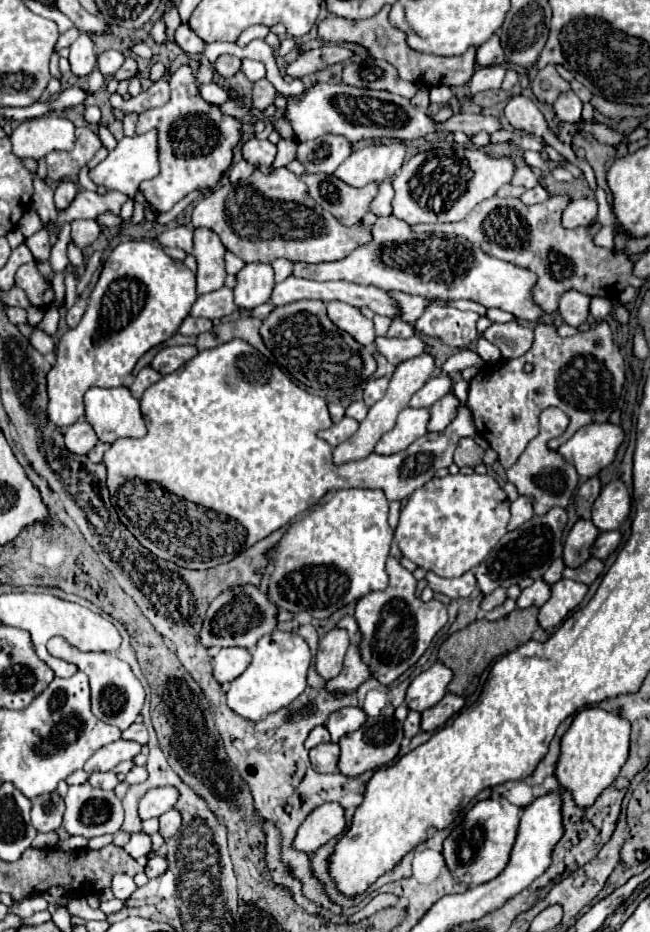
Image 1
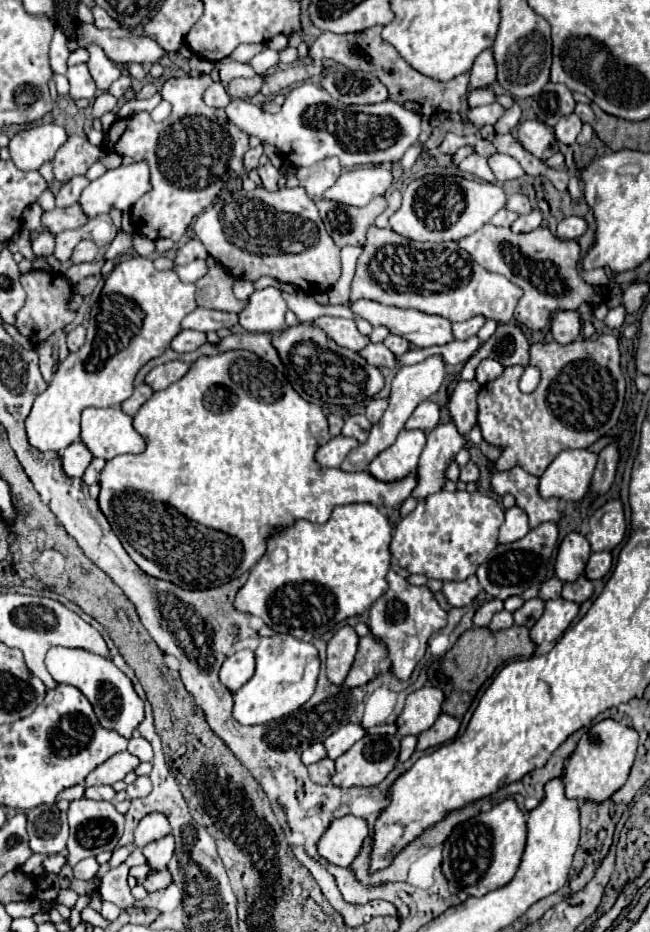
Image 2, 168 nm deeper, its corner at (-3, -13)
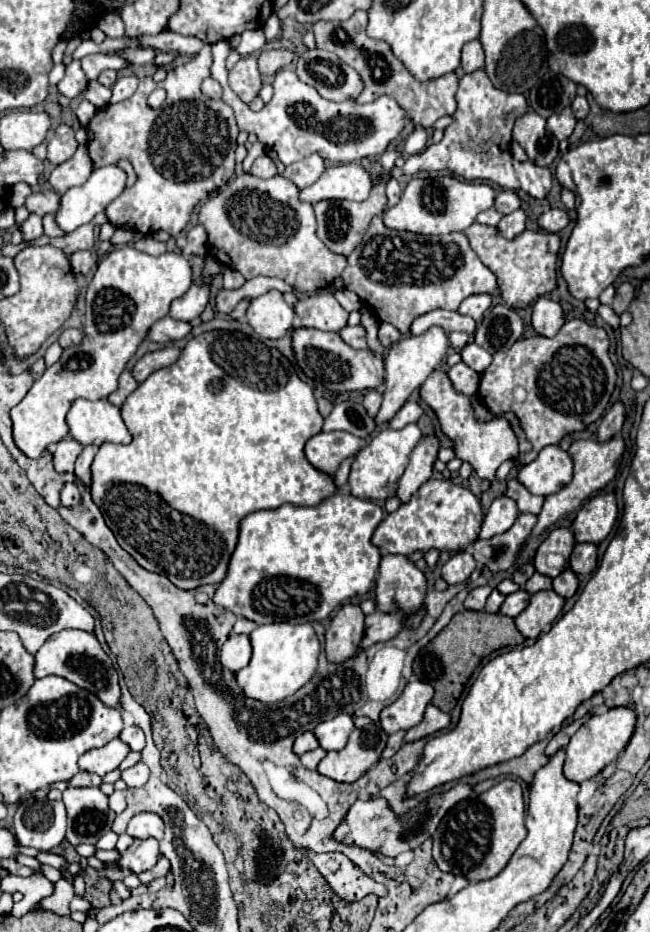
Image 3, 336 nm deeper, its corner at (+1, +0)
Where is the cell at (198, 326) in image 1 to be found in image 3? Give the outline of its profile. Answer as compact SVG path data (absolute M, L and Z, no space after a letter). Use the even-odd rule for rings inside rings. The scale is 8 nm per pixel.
M166 316L150 328L148 338L154 342L174 342L174 340L188 336L190 332L192 332L190 322L182 322L182 320L174 320L174 318Z

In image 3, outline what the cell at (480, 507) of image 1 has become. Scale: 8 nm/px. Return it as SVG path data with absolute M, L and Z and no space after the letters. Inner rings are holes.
M428 480L410 498L410 502L402 504L396 512L388 514L388 518L380 522L372 542L380 550L404 556L412 556L418 550L428 552L432 548L438 552L462 552L478 540L482 522L484 512L480 498L474 496L468 488L452 484L450 480Z

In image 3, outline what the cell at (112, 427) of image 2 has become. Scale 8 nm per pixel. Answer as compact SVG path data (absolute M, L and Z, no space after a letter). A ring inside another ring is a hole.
M78 398L68 412L70 436L80 444L104 444L118 442L130 444L132 434L128 432L120 408L114 406L108 398L102 400L86 400Z

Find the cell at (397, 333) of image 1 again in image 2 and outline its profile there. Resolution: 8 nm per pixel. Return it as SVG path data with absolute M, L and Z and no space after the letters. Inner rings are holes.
M388 335L386 339L384 339L384 345L394 353L394 355L402 355L402 353L406 353L408 351L408 341L404 339L404 337L398 337L398 335Z

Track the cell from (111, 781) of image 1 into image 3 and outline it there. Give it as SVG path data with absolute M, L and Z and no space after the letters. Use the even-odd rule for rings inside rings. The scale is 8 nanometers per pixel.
M78 772L70 782L70 786L100 786L102 784L102 778L98 774L90 774L90 772Z

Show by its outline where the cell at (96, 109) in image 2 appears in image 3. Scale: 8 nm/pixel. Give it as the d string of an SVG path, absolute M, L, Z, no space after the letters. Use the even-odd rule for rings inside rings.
M90 80L84 96L86 96L96 108L104 108L104 106L108 104L108 100L110 100L110 88L102 86L98 80Z

